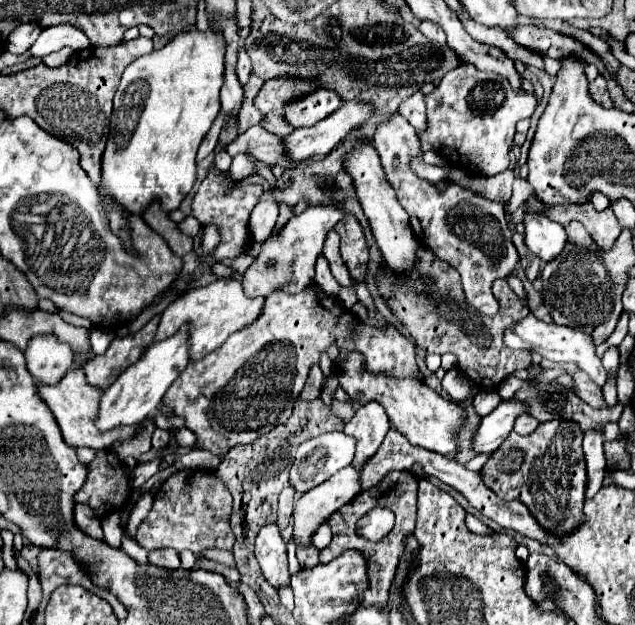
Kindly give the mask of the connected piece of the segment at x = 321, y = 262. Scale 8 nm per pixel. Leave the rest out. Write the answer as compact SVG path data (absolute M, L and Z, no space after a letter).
M317 257L317 265L315 265L315 281L327 289L327 293L331 293L333 297L337 297L337 291L339 291L339 285L335 281L335 277L331 275L329 271L329 263L325 257Z

